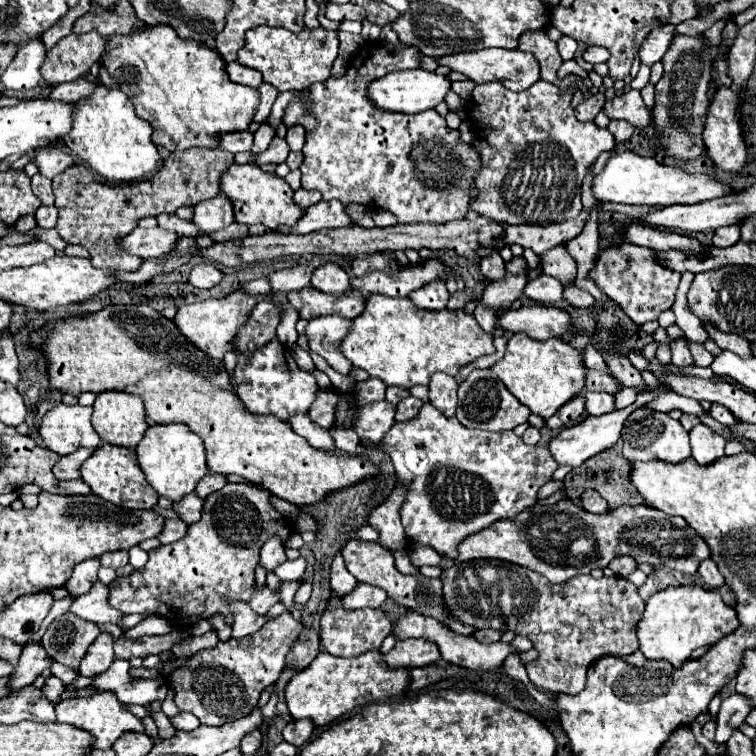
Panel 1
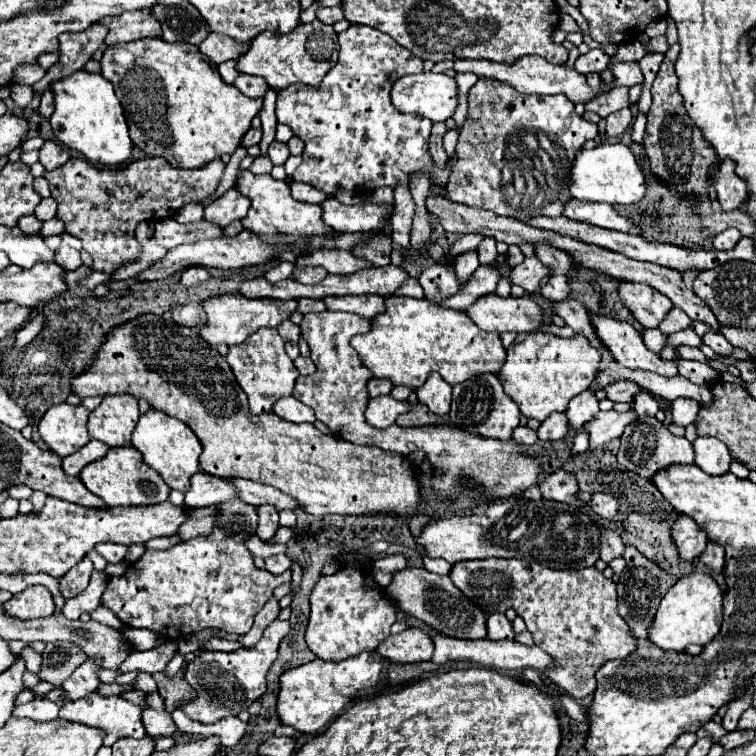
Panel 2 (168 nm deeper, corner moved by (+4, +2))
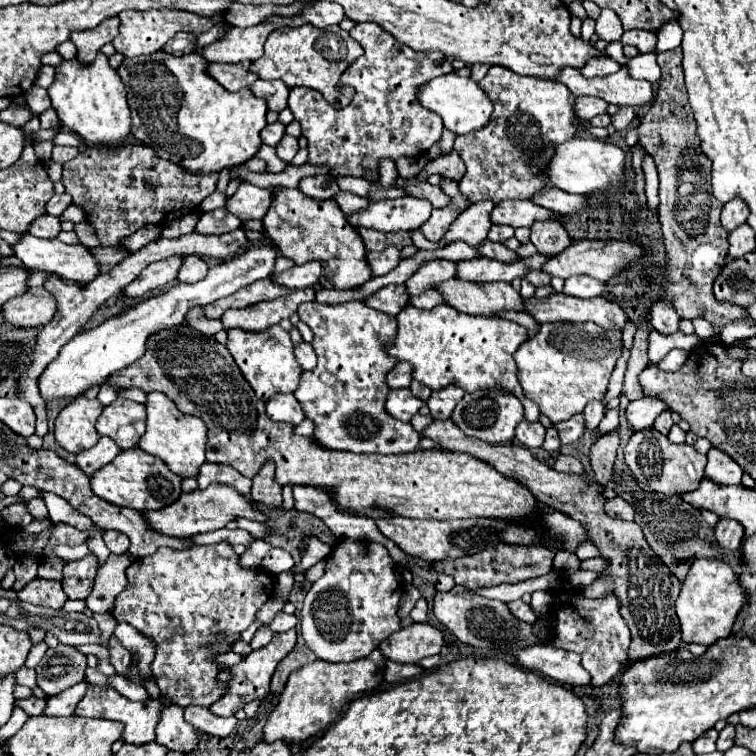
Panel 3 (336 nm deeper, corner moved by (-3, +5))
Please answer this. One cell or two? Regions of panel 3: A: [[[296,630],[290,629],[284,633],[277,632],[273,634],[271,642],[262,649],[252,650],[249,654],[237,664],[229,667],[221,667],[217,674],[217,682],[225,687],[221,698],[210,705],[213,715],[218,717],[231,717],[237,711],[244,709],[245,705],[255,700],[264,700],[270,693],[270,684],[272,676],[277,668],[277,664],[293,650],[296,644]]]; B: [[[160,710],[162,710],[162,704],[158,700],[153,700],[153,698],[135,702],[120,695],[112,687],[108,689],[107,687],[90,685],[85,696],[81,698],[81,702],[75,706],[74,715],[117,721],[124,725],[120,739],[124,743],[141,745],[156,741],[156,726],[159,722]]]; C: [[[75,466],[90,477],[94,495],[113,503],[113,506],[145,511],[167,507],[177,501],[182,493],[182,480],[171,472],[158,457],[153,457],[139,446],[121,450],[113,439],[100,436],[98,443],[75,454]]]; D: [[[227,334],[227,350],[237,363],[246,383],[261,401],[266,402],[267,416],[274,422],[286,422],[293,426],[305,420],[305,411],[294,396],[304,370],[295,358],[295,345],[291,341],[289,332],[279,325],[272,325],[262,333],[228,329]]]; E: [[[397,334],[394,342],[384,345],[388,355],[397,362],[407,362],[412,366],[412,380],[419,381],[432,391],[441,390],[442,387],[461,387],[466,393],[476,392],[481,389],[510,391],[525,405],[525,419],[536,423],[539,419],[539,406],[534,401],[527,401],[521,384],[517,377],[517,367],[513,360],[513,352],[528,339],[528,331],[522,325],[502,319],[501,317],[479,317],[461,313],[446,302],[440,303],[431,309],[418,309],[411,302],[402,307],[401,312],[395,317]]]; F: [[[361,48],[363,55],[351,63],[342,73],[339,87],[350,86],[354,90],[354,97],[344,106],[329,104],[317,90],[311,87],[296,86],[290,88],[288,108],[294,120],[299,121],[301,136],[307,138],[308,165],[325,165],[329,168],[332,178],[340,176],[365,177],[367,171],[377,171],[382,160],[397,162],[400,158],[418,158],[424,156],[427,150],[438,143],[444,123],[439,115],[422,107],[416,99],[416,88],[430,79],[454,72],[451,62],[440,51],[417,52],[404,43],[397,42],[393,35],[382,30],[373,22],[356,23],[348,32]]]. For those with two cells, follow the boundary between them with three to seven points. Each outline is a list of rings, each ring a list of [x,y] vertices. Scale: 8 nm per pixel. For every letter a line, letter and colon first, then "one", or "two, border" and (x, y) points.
A: one
B: one
C: two, border (121, 451), (115, 458), (99, 468), (90, 477)
D: two, border (293, 394), (277, 392), (265, 401)
E: one
F: one

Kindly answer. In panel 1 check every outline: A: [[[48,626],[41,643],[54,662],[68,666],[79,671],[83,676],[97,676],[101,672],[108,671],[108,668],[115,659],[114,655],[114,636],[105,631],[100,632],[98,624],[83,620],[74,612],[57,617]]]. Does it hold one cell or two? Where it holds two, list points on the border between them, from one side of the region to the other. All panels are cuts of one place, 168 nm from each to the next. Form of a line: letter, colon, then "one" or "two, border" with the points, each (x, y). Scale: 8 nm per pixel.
A: two, border (100, 632), (87, 647), (77, 669)

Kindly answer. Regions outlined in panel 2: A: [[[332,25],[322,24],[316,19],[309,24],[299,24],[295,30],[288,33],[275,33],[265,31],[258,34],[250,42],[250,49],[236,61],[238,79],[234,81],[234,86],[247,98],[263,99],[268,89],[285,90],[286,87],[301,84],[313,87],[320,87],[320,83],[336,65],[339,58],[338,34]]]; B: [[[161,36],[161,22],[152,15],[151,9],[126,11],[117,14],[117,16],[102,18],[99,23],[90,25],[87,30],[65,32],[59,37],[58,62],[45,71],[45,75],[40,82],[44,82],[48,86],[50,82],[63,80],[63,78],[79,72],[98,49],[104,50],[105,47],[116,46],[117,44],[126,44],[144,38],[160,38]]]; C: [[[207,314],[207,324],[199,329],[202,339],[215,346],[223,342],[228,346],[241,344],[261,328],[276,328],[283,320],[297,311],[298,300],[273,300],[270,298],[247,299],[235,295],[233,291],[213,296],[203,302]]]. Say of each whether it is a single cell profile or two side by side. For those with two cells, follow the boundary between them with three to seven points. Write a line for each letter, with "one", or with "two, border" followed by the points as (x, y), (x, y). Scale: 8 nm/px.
A: two, border (239, 73), (259, 76), (271, 88)
B: two, border (99, 23), (101, 22), (107, 27), (104, 39), (105, 46)
C: one

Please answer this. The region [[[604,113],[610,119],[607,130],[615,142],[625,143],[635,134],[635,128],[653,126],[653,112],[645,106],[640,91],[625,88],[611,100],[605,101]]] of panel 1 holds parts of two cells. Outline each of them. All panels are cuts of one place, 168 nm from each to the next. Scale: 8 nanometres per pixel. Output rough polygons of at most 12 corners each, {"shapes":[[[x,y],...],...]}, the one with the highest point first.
{"shapes":[[[625,88],[605,101],[609,119],[637,129],[653,126],[640,91]],[[610,119],[607,130],[615,142],[625,143],[635,126],[622,119]]]}

